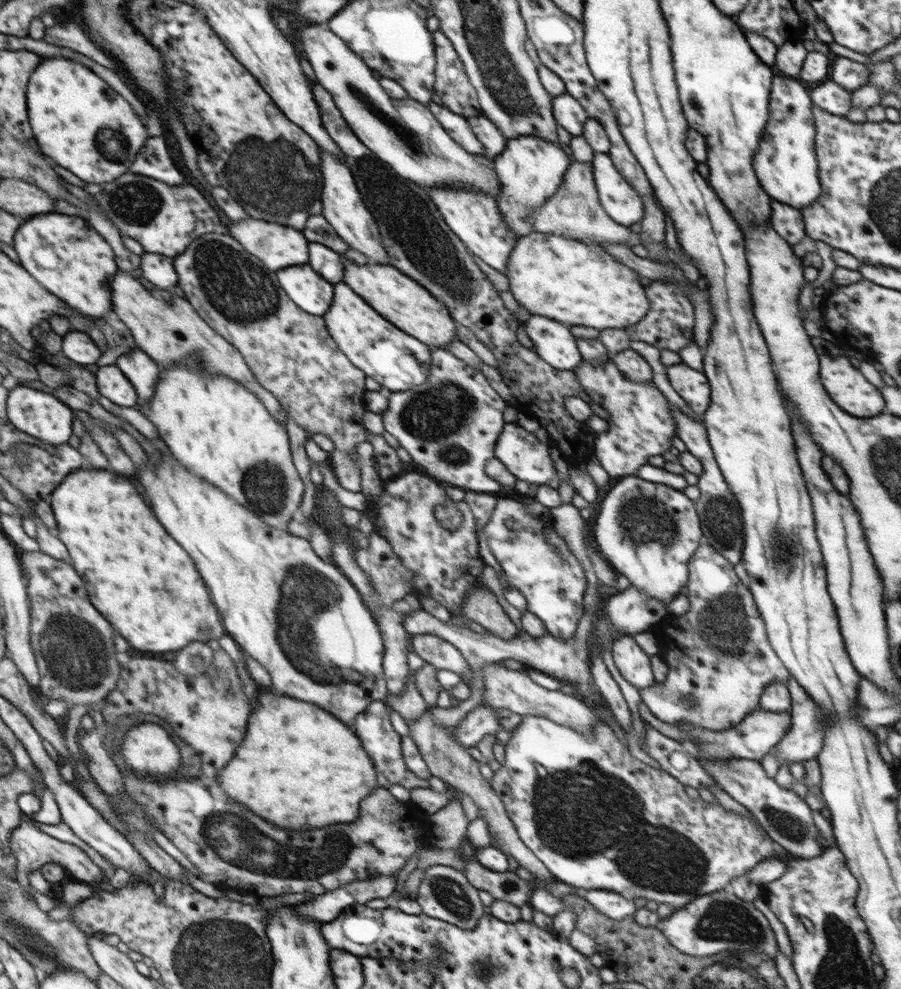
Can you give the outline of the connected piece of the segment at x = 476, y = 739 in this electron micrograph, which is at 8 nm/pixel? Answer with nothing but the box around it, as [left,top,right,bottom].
[451,704,502,748]

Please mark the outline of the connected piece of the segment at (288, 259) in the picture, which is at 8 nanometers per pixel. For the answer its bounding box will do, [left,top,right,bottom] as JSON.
[230,218,308,270]

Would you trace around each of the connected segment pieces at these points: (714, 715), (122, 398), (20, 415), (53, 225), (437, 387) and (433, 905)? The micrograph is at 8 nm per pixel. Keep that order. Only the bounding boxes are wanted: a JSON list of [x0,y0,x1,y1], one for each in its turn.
[[640,541,789,731],[96,365,137,406],[6,384,74,446],[13,214,119,318],[382,349,507,493],[415,864,485,930]]

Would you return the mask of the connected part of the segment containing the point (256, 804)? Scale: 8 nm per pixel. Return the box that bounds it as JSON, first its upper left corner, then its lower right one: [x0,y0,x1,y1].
[217,692,378,830]

